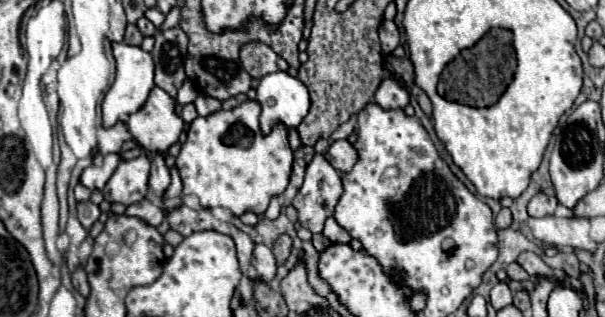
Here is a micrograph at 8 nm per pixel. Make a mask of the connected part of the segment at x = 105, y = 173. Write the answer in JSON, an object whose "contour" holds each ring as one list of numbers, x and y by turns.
{"contour":[[104,154,104,156,98,156,94,160,92,166,88,166,84,172,82,172,82,184,90,190,102,190,106,186,106,182,110,180,110,176,114,174,114,170,118,168,118,164,122,162,120,154]]}

